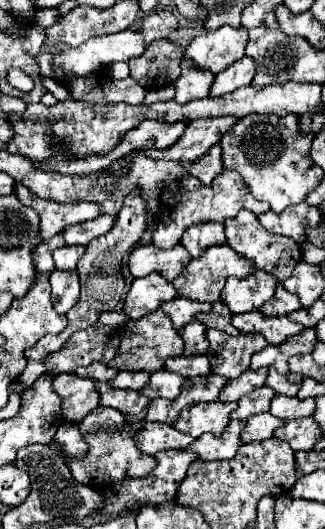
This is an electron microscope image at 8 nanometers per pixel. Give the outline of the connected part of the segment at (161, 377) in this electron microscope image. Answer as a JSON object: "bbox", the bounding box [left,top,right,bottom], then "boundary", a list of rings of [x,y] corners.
{"bbox":[140,368,184,400],"boundary":[[[160,368],[150,374],[150,382],[140,390],[140,394],[148,396],[150,400],[154,398],[176,398],[180,394],[184,378],[176,372],[168,372],[166,368]]]}

